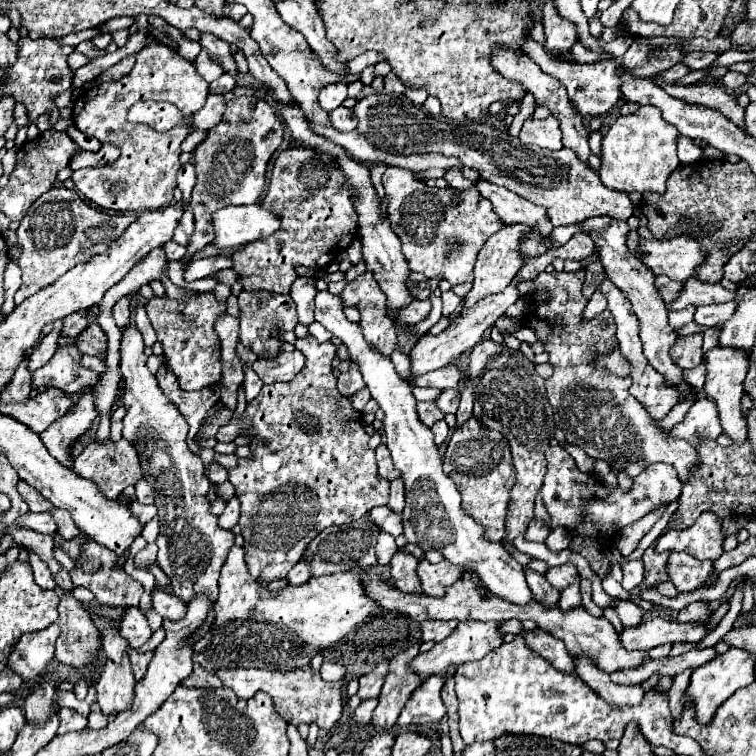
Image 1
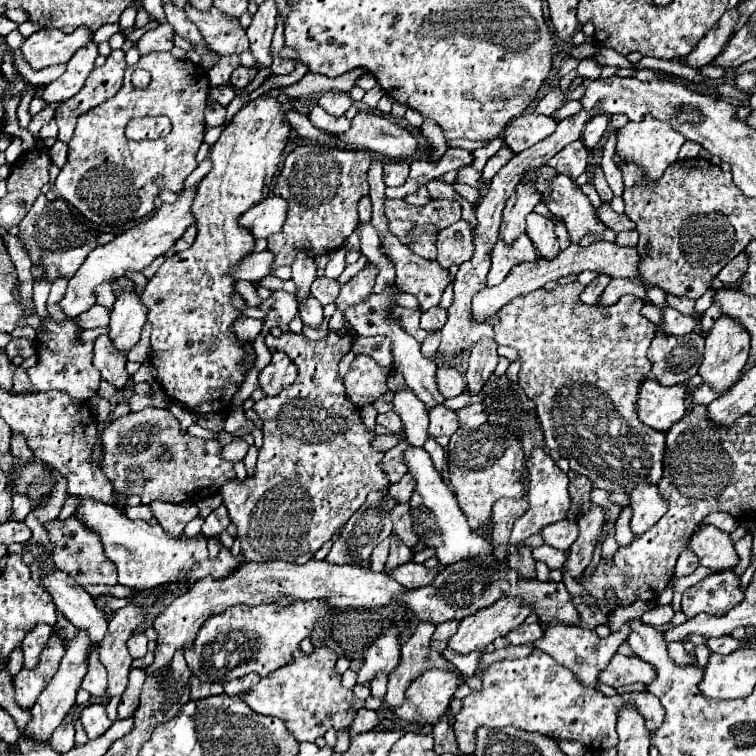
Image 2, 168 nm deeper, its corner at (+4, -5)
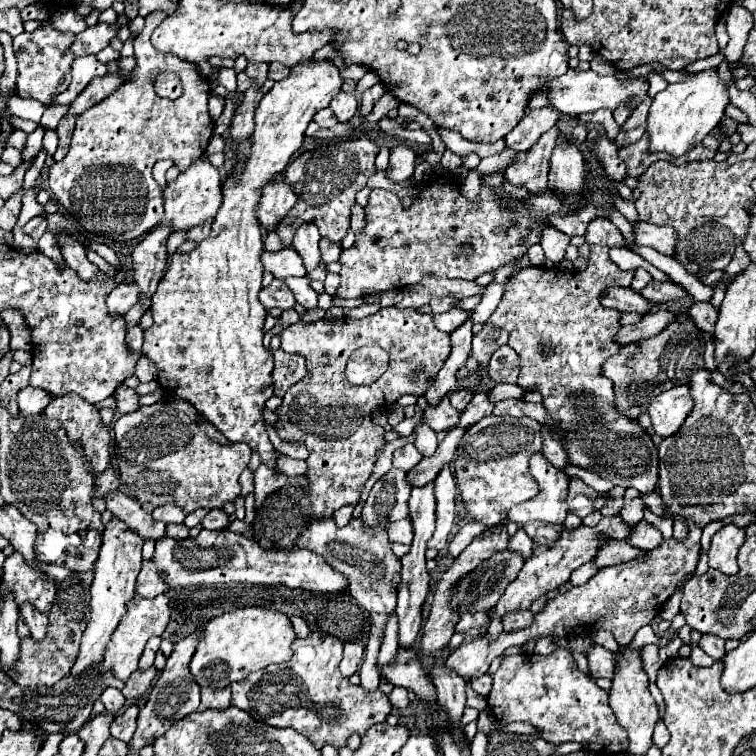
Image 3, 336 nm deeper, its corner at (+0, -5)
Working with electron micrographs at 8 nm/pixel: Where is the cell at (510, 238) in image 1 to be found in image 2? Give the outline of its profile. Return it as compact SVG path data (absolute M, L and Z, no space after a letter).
M518 185L516 191L506 201L502 223L500 223L500 239L510 247L522 233L526 233L526 215L538 205L540 193L534 191L532 185Z

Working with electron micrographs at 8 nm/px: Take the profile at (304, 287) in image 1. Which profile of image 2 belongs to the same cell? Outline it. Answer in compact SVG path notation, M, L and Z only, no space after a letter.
M298 255L298 259L292 263L292 281L296 283L296 301L304 303L304 299L310 297L310 285L316 279L316 263L314 259L306 255Z

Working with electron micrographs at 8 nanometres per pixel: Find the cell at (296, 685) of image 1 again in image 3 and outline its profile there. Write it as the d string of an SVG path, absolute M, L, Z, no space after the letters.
M310 633L306 639L297 638L292 647L294 655L290 661L272 665L266 671L248 675L246 681L230 685L234 707L250 713L252 719L258 719L270 727L292 727L308 737L318 749L324 745L334 745L340 749L352 733L362 737L368 727L386 721L392 713L392 705L380 689L366 691L350 685L350 681L342 677L338 669L342 661L340 639L326 633Z

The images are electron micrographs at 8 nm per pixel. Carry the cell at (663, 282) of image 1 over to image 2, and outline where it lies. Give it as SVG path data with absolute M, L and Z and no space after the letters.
M666 293L666 307L672 307L672 309L682 311L686 315L698 315L694 311L694 301L692 299L686 299L686 297L676 297L676 295Z

